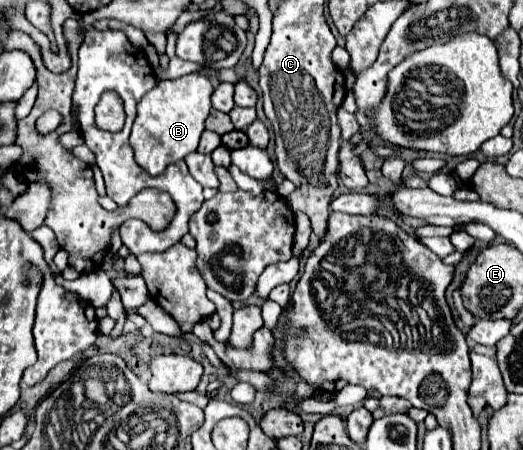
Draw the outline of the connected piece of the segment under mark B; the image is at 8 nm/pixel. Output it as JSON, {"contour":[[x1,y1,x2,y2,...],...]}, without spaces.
{"contour":[[189,73,179,79,159,81,137,105,137,117,131,129,129,143,135,153,137,165,149,175,159,175,171,163,181,161,185,155,197,151,203,123,211,111,213,85,203,73]]}

